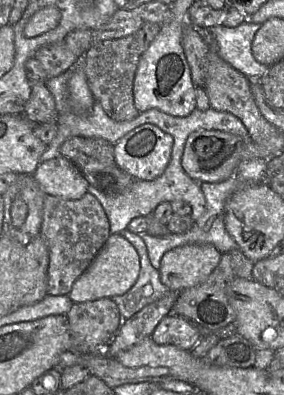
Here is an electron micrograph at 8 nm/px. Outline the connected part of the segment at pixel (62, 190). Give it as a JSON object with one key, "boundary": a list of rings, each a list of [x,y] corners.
{"boundary":[[[62,155],[41,161],[33,177],[46,195],[77,200],[88,192],[89,183],[86,178]]]}

